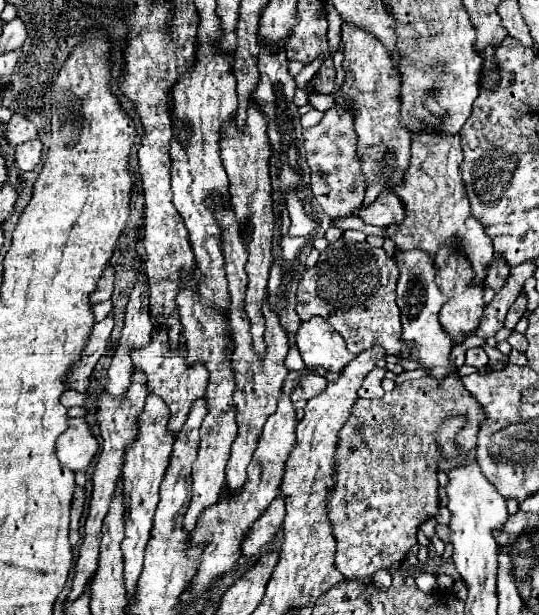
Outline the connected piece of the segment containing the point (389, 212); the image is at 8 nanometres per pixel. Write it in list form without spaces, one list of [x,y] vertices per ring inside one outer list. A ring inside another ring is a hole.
[[[381,193],[371,205],[361,205],[353,211],[353,215],[361,217],[367,225],[387,227],[391,223],[401,223],[405,217],[405,207],[395,193]]]

